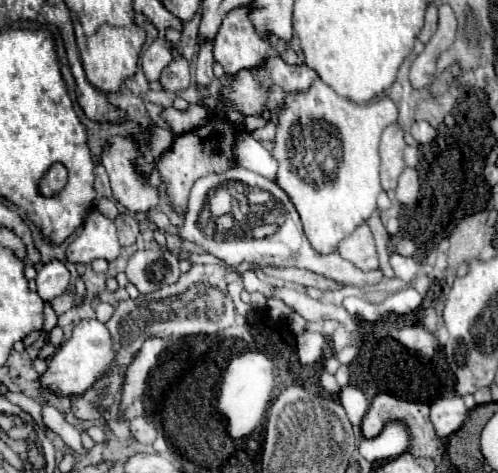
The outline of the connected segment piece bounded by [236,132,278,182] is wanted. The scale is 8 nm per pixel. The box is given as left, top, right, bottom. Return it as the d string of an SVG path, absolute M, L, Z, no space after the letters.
M248 132L240 134L240 140L236 144L236 164L276 182L276 170L278 170L276 158Z

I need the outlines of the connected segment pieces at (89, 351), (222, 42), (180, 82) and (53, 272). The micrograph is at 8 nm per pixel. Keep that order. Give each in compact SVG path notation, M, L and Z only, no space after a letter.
M82 320L70 340L66 340L60 350L48 360L48 372L40 378L42 386L50 388L52 392L70 396L86 392L100 376L108 374L116 364L116 350L112 346L112 336L106 324L98 320Z
M244 6L228 12L214 38L214 60L222 64L226 74L236 74L242 68L258 68L264 64L268 36L254 30L248 12L250 10Z
M178 56L162 70L160 82L170 92L178 92L178 90L188 88L190 86L190 62L184 56Z
M52 260L38 270L36 286L38 286L38 294L44 302L50 302L56 296L64 294L68 284L70 284L70 272L68 272L66 264L60 260Z

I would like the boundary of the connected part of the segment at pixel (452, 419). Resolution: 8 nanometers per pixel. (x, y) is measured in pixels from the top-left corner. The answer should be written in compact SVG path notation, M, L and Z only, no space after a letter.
M460 396L440 398L430 406L430 420L440 438L448 438L450 434L454 434L462 426L466 414L468 408L464 406L464 400Z

